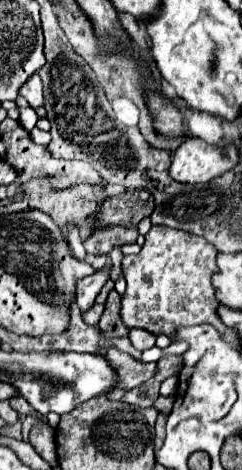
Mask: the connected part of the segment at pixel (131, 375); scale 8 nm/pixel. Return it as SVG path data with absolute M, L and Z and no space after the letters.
M108 348L108 350L100 350L100 352L104 356L108 356L108 360L114 368L120 368L120 372L124 372L124 384L120 384L120 388L124 388L124 390L140 386L156 374L156 362L140 364L138 360L134 360L128 354L122 354L116 348Z

